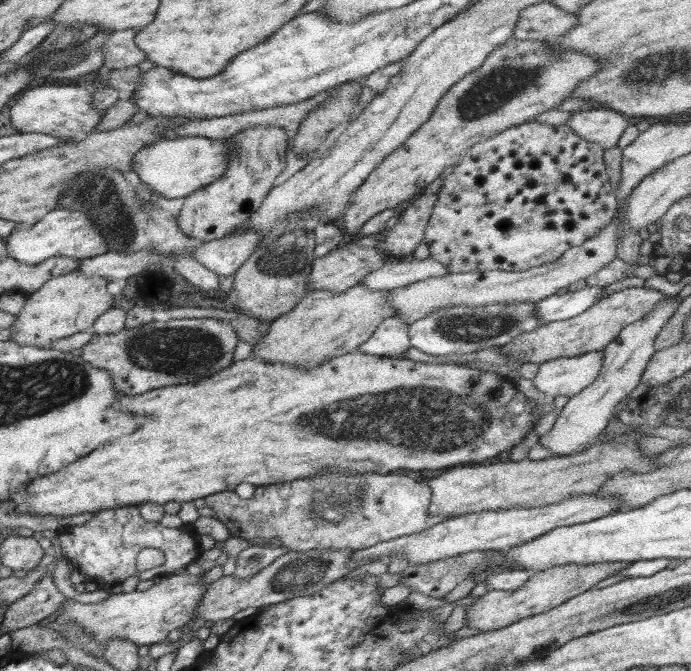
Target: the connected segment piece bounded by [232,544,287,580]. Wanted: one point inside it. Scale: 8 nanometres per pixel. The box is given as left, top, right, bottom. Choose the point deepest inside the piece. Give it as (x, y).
(251, 560)

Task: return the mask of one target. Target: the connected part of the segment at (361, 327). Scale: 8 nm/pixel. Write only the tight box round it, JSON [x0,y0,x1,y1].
[252,283,397,369]

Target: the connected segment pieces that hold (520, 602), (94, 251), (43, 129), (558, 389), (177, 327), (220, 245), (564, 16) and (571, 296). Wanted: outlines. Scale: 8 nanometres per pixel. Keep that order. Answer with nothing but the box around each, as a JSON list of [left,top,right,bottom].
[[465,562,629,633],[5,208,108,264],[11,83,101,138],[533,351,603,397],[78,318,239,396],[191,231,261,276],[513,1,577,42],[535,284,603,324]]

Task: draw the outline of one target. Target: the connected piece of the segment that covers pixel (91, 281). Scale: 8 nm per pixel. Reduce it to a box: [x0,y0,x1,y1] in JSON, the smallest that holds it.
[10,269,113,348]

